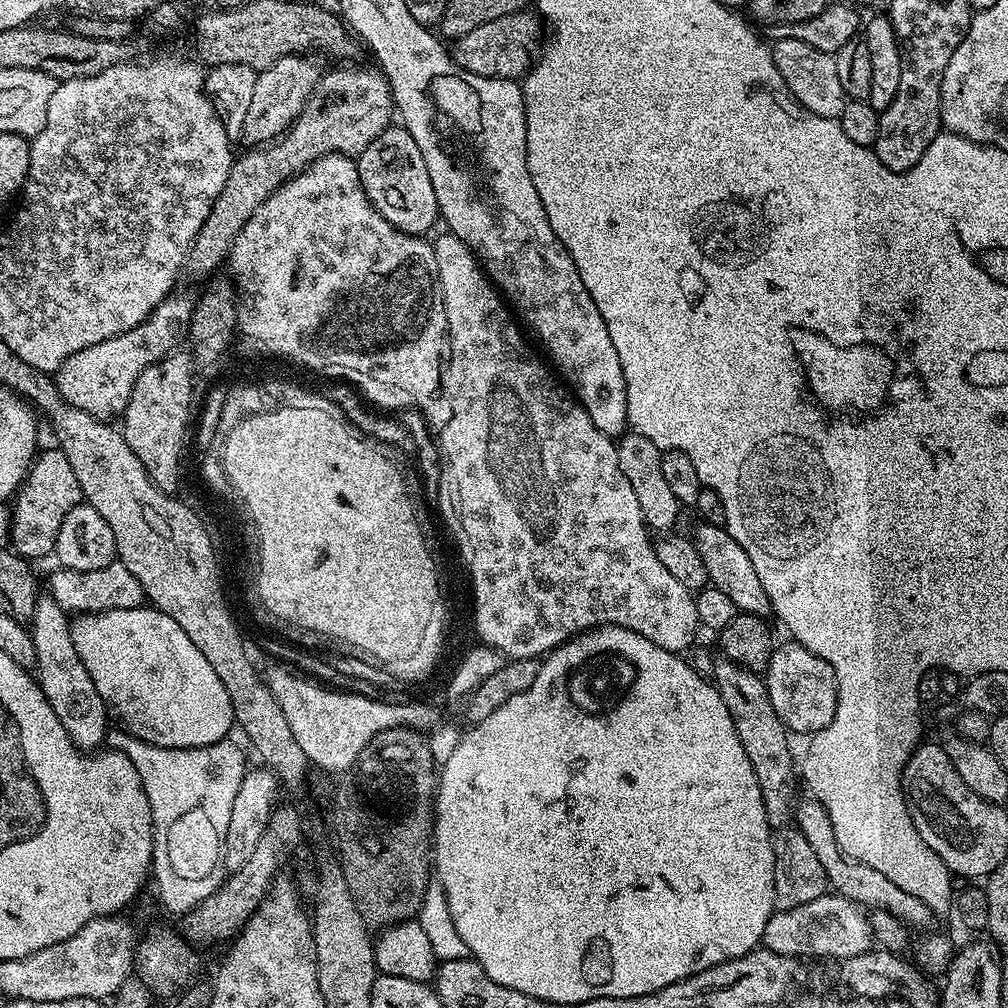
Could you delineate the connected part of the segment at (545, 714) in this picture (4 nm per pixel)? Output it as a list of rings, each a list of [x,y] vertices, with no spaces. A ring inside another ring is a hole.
[[[601,624],[599,628],[590,628],[586,632],[577,632],[570,640],[559,644],[540,660],[538,678],[530,682],[522,694],[514,694],[490,714],[490,718],[477,720],[471,725],[469,732],[465,731],[460,737],[458,746],[454,746],[454,754],[442,761],[438,772],[438,787],[434,801],[434,872],[439,884],[444,888],[446,902],[449,904],[454,926],[458,934],[468,947],[471,959],[477,960],[502,986],[510,986],[510,990],[522,990],[522,994],[530,994],[534,998],[542,998],[550,1002],[586,1002],[590,998],[630,998],[634,994],[650,994],[650,990],[662,990],[662,986],[670,986],[670,982],[678,982],[682,978],[690,978],[690,974],[698,974],[710,966],[718,966],[727,960],[745,956],[763,941],[766,922],[772,917],[775,909],[775,882],[774,864],[775,856],[772,849],[773,829],[768,826],[766,806],[762,802],[762,790],[758,786],[758,778],[754,774],[754,766],[750,766],[750,758],[746,758],[746,750],[742,750],[742,742],[738,738],[738,730],[734,730],[734,718],[730,718],[730,710],[726,710],[726,702],[718,694],[715,683],[711,679],[699,676],[690,665],[684,661],[683,655],[666,650],[662,646],[654,646],[650,638],[642,638],[634,630],[626,630],[622,626]],[[588,652],[596,654],[619,654],[629,660],[634,666],[636,677],[630,690],[624,695],[619,704],[599,713],[584,712],[576,706],[568,693],[568,677],[577,671],[589,659]]]

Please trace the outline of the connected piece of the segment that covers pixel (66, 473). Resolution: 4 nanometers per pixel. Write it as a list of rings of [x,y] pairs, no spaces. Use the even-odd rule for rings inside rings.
[[[58,446],[51,447],[45,452],[43,449],[32,461],[32,467],[28,469],[28,475],[25,476],[24,483],[19,486],[14,503],[10,508],[12,518],[11,547],[17,554],[32,562],[36,562],[39,556],[51,557],[55,553],[56,539],[58,538],[58,530],[62,526],[62,518],[66,518],[66,514],[70,514],[70,510],[74,510],[74,506],[81,503],[82,500],[78,477],[74,474],[70,461],[66,459],[66,454],[62,454],[62,450]]]

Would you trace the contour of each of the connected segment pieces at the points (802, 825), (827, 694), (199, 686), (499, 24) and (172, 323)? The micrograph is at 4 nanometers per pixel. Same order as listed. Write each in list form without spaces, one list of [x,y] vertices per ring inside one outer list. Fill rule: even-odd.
[[[811,798],[803,800],[801,799],[794,808],[795,827],[805,836],[806,842],[810,842],[815,857],[822,862],[827,887],[835,895],[844,896],[865,910],[874,908],[886,910],[912,930],[931,926],[934,914],[921,900],[914,898],[912,894],[906,894],[906,890],[902,890],[902,886],[894,886],[894,882],[890,882],[890,878],[886,878],[886,874],[878,874],[878,870],[874,870],[874,866],[857,864],[856,861],[848,859],[848,856],[838,846],[838,838],[834,838],[834,826],[830,823],[830,814],[817,800]]]
[[[795,642],[787,643],[777,643],[773,647],[766,675],[763,677],[764,685],[768,688],[770,706],[774,706],[774,714],[778,714],[778,718],[784,723],[784,727],[788,729],[789,733],[811,734],[830,726],[830,722],[834,718],[834,710],[838,702],[838,686],[834,678],[834,670],[830,666],[830,662],[818,658],[818,654],[806,650],[806,646]]]
[[[151,606],[115,608],[114,610],[106,610],[105,612],[95,614],[77,615],[71,621],[71,630],[74,648],[82,660],[82,665],[86,668],[87,674],[90,674],[90,679],[94,682],[95,689],[101,695],[102,702],[105,704],[107,711],[113,717],[116,718],[117,716],[120,719],[118,724],[121,729],[124,729],[124,731],[132,736],[136,736],[145,745],[153,744],[154,747],[160,748],[156,750],[201,748],[202,746],[210,746],[214,742],[225,739],[229,735],[228,731],[233,731],[232,703],[230,702],[230,694],[226,694],[226,686],[222,686],[222,678],[218,678],[218,674],[214,674],[214,666],[210,666],[210,662],[206,662],[202,650],[198,650],[198,646],[194,646],[194,642],[190,642],[190,637],[186,634],[186,630],[182,630],[182,626],[178,626],[178,622],[174,622],[174,618],[170,618],[170,614],[159,612]]]
[[[521,10],[502,18],[494,18],[494,22],[486,22],[470,30],[470,34],[462,34],[451,41],[452,61],[462,66],[462,70],[470,70],[470,74],[519,81],[534,63],[532,43],[540,28],[542,21],[532,10]]]
[[[176,295],[167,296],[137,328],[126,330],[114,338],[106,338],[86,350],[78,350],[78,354],[70,354],[66,358],[66,362],[62,362],[62,366],[56,369],[54,373],[56,388],[62,394],[64,401],[72,404],[78,410],[90,414],[95,420],[112,422],[115,421],[115,416],[116,419],[123,417],[126,406],[130,402],[130,394],[136,385],[138,374],[142,374],[142,370],[146,370],[146,366],[164,359],[169,352],[179,345],[176,343],[182,340],[182,337],[188,331],[188,323],[192,320],[194,304],[193,301],[188,301],[186,297]]]

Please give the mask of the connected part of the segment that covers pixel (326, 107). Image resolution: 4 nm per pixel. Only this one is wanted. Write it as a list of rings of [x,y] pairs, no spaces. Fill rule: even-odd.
[[[332,68],[329,72],[327,69],[312,87],[306,106],[283,136],[263,146],[244,150],[248,152],[241,156],[239,153],[233,159],[226,186],[222,186],[222,194],[218,194],[206,222],[202,224],[202,230],[190,246],[183,275],[188,275],[192,280],[200,280],[208,275],[211,277],[211,272],[227,261],[238,230],[250,222],[250,214],[254,214],[254,210],[258,210],[258,206],[262,206],[262,202],[266,202],[274,190],[326,154],[337,152],[343,156],[359,157],[393,120],[392,91],[379,68]]]

